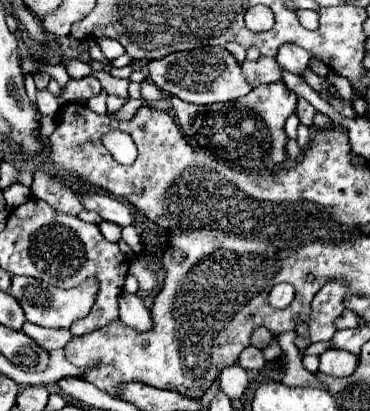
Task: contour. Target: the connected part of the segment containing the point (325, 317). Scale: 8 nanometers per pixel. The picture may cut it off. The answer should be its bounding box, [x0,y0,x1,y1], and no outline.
[294,280,348,354]

